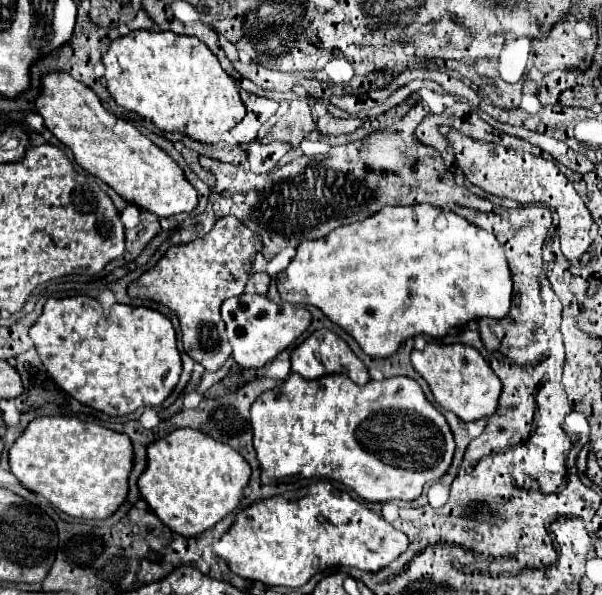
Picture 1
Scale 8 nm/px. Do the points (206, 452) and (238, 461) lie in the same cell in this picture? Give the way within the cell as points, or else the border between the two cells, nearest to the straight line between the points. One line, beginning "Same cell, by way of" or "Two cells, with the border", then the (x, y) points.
Same cell, by way of (216, 450)

